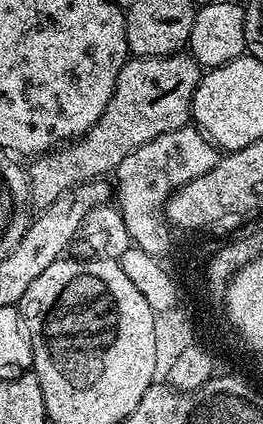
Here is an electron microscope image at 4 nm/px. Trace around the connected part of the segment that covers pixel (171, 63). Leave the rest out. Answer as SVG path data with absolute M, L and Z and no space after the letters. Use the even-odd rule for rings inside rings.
M188 52L168 54L162 58L130 57L115 80L115 88L111 92L111 100L107 100L107 108L103 108L103 116L95 120L95 124L82 138L78 138L60 148L50 150L48 154L34 157L27 166L29 175L29 197L32 205L44 208L55 204L63 192L75 188L79 184L89 182L92 178L105 178L116 171L118 164L135 148L147 144L147 140L155 140L155 136L163 136L163 132L171 132L175 128L190 125L193 112L195 88L201 83L203 67Z

